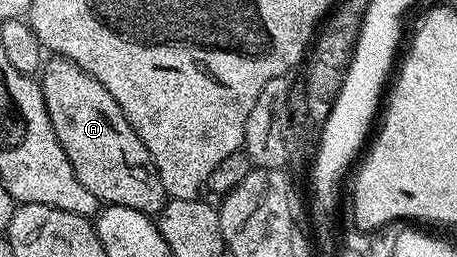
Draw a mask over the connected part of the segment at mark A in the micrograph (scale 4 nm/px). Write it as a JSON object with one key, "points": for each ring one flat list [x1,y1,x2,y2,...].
{"points":[[58,55,52,56,44,64,38,83,43,89,45,107,49,111,57,143,61,143,77,179,81,179,81,187,85,187,85,191,93,191,95,198,104,206,120,205,148,215,162,213,169,200,167,192,145,143,141,143,121,107,117,107,117,99,113,99,113,95,109,95,109,91,105,91,105,87,101,87,93,75,81,71,81,67]]}

